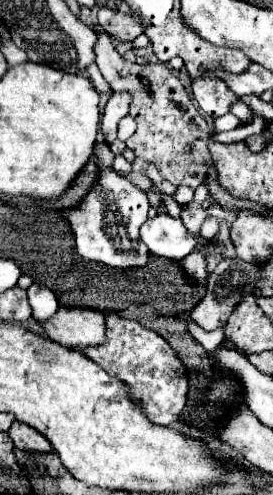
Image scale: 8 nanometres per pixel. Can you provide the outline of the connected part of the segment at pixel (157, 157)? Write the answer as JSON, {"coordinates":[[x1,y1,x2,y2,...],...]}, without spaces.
{"coordinates":[[99,25,97,31,97,45,95,45,95,63,103,73,105,81,109,83,113,93,127,91,131,93,131,107,129,115,137,123,137,131,127,139,127,147,147,163,157,165,161,175,171,181,175,187,187,185,197,189,207,177,205,161,211,159,207,143,211,139,211,129,207,119,201,115,195,101,189,97,185,87,177,77,163,63,153,65,139,65,125,61,113,47,111,37,103,33]]}

